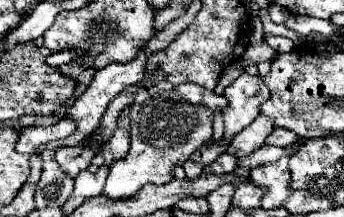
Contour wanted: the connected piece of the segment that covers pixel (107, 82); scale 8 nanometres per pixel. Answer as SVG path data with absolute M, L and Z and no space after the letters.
M138 53L136 59L132 59L132 61L124 63L124 65L106 65L104 69L100 69L100 71L94 75L92 83L88 85L88 89L86 89L86 91L68 107L68 111L66 111L66 117L64 117L64 119L74 121L74 123L76 123L76 131L74 131L70 137L66 137L64 141L56 141L56 145L40 145L40 149L36 149L36 153L32 153L32 155L40 155L44 149L56 151L56 149L60 149L60 147L70 147L70 145L76 145L76 143L82 143L84 139L88 139L88 137L98 129L100 119L102 119L102 115L104 115L108 103L110 103L116 95L120 95L128 85L134 85L134 83L140 83L140 81L142 81L142 77L144 77L144 67L146 67L146 55L144 55L144 53Z

